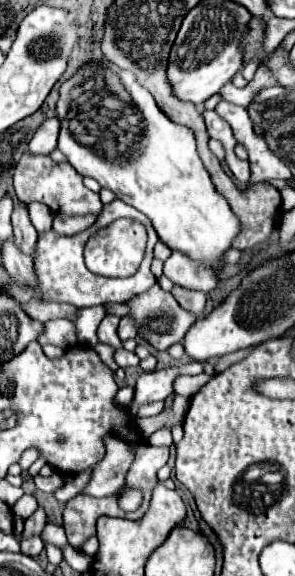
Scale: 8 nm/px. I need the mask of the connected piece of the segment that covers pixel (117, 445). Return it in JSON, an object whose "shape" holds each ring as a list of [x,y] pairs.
{"shape":[[[106,435],[104,445],[106,445],[106,457],[96,465],[92,479],[84,489],[86,495],[106,497],[118,493],[124,487],[126,471],[134,461],[132,445],[124,445],[124,441],[120,441],[118,437]]]}

